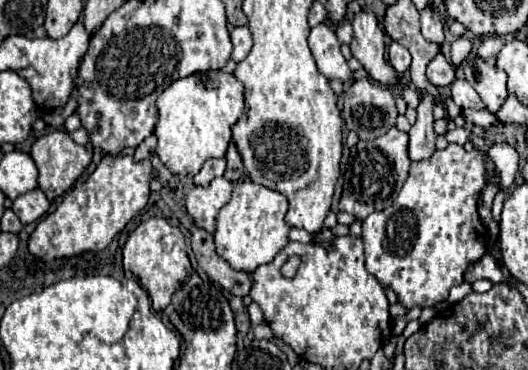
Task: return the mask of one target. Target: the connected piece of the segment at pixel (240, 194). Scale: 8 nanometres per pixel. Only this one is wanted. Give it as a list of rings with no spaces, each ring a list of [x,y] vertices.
[[[240,180],[234,186],[230,202],[224,204],[216,216],[216,254],[222,256],[232,268],[248,274],[252,274],[258,266],[272,262],[272,258],[288,244],[290,226],[284,222],[286,210],[288,200],[280,192],[254,184],[250,180]]]

